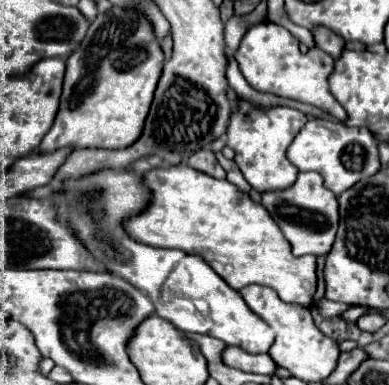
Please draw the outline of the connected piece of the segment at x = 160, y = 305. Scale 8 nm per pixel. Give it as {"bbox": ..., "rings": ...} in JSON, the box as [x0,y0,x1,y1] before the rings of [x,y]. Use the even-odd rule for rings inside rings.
{"bbox":[54,170,274,354],"rings":[[[100,170],[88,178],[64,182],[64,194],[54,200],[60,204],[64,220],[78,230],[84,246],[88,246],[100,264],[106,264],[104,268],[148,292],[158,316],[170,320],[182,332],[208,334],[226,342],[226,346],[238,346],[250,354],[268,352],[274,340],[274,330],[260,320],[260,316],[246,306],[242,296],[234,288],[228,288],[228,284],[220,280],[200,256],[182,250],[146,246],[134,242],[122,230],[122,220],[138,214],[148,204],[148,198],[142,178],[134,172]]]}

